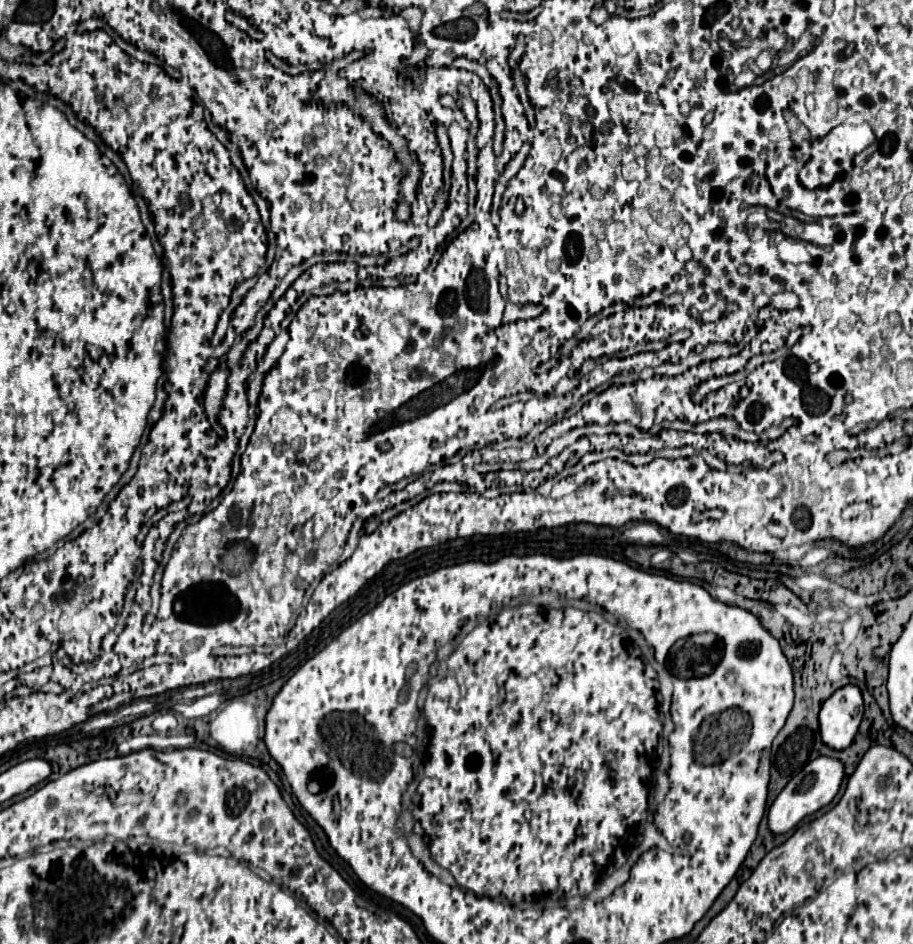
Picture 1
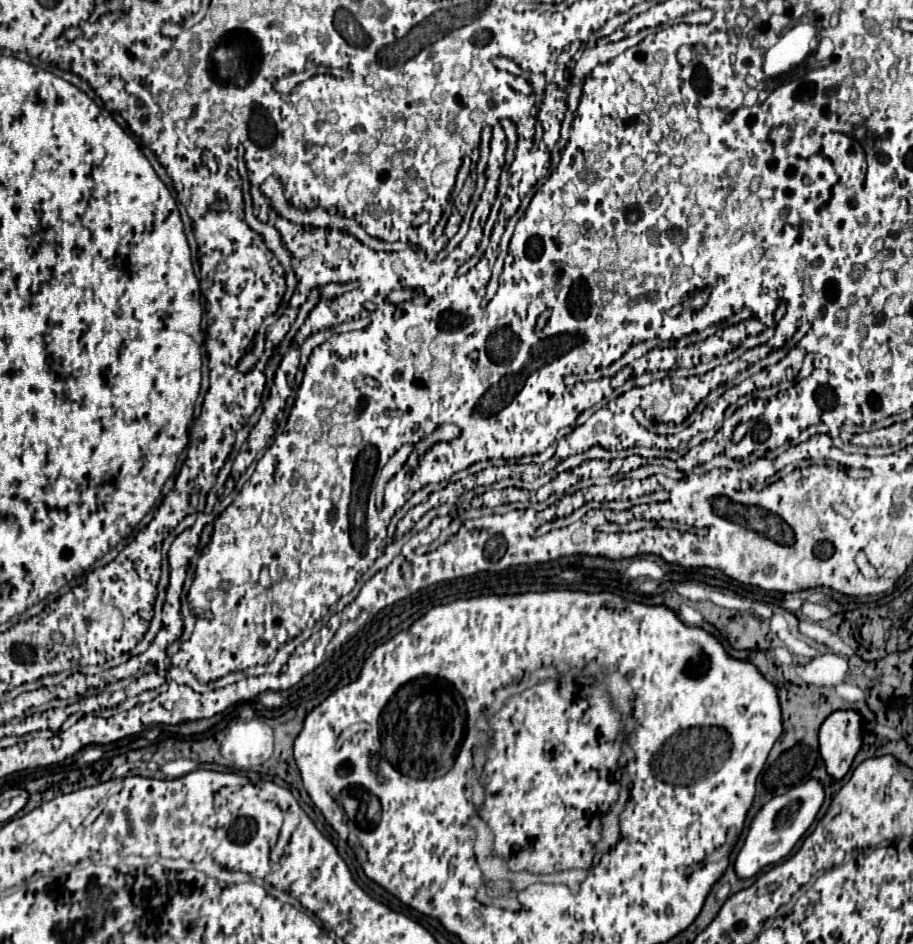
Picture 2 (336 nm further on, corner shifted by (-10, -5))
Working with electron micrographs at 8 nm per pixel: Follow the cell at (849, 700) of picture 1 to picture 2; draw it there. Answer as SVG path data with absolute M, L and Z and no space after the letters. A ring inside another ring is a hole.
M838 710L820 726L820 756L834 780L842 780L852 766L862 744L860 728L860 714L854 710Z

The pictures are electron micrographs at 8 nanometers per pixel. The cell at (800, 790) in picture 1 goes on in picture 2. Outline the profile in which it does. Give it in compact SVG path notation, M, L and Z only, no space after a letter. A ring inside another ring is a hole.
M808 780L808 782L788 790L786 794L776 796L770 802L766 802L760 808L760 812L752 818L744 846L740 848L740 852L736 856L736 862L734 862L736 876L742 880L752 878L762 868L786 858L790 854L790 850L796 846L796 842L804 836L804 832L814 822L822 802L824 802L824 788L820 786L818 780Z

